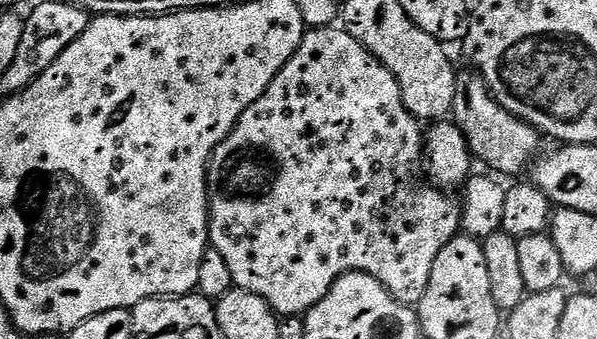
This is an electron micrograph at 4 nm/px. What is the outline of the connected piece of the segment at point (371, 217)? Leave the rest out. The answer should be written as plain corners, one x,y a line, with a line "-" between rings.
328,26
326,28
312,28
304,31
301,46
297,46
297,50
293,54
293,58
289,58
289,62
285,62
285,66
277,74
277,78
273,78
273,82
269,86
269,90
265,90
265,94
261,94
261,98
257,98
257,102
253,106
249,106
249,110
245,110
245,114
239,116
239,121
235,124
235,128
225,138
225,142
221,142
221,146
217,146
217,150
211,156
211,164
207,167
207,183
209,185
209,203
211,206
211,234
209,237
210,247
217,250
217,254
221,254
221,258
225,258
226,264
229,265
229,274
231,275
231,283
235,288
243,288
246,292
252,292
260,296
264,302
270,307
272,312
280,317
284,316
303,316
313,306
317,306
317,302
321,302
321,298
325,298
325,294
329,294
329,290
333,286
333,282
337,282
337,278
341,278
350,272
364,272
370,276
375,276
377,282
381,282
381,286
385,286
385,290
389,290
391,297
397,302
408,306
418,305
419,299
425,294
425,290
429,286
429,274
433,274
433,262
437,262
437,254
441,254
441,250
454,236
460,235
460,213
461,204
458,199
454,200
454,195
448,194
444,189
438,186
432,186
430,183
419,181
419,172
421,176
421,157
425,152
425,132
421,127
420,121
416,120
415,115
405,106
403,95
401,94
401,86
397,82
397,78
393,78
393,74
382,64
374,54
369,50
365,50
365,46
361,46
361,42
357,42
357,38
353,38
347,33
346,28
342,26

